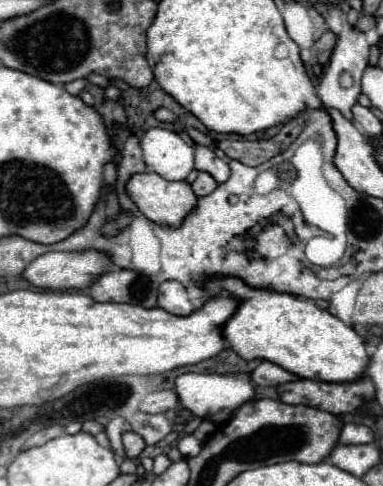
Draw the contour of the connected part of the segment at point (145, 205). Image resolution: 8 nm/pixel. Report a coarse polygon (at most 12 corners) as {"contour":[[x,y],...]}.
{"contour":[[133,175],[127,193],[149,221],[181,227],[197,207],[187,181]]}

